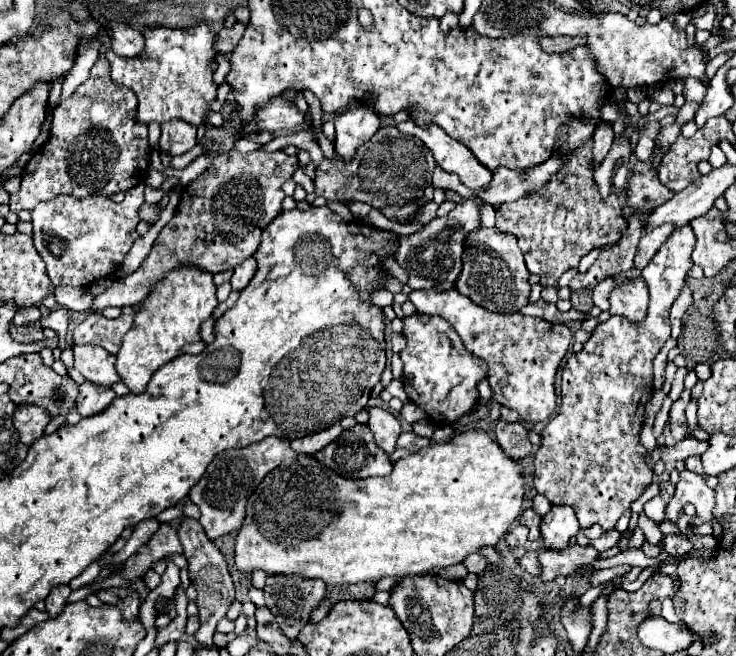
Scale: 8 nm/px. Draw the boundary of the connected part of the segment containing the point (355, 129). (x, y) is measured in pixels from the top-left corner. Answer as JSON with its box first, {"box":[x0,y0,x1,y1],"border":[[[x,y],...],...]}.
{"box":[334,106,380,162],"border":[[[358,106],[340,114],[334,120],[334,124],[336,124],[336,140],[334,140],[336,154],[340,156],[342,162],[350,162],[358,146],[362,146],[376,134],[376,130],[380,128],[380,118],[376,118],[370,108]]]}

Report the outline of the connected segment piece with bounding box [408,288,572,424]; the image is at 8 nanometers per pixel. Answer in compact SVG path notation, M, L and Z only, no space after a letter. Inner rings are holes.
M434 288L412 290L408 298L418 312L442 316L452 328L456 328L466 350L486 360L492 400L516 410L520 418L530 424L548 420L552 416L556 410L556 372L572 344L572 332L566 324L550 324L542 318L524 316L520 312L490 312L474 304L470 298L458 294L454 288L444 292L438 292Z

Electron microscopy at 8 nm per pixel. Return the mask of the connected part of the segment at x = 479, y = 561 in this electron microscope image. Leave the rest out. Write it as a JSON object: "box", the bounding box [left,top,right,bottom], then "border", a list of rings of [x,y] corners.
{"box":[462,554,488,574],"border":[[[470,554],[462,564],[468,568],[468,572],[478,574],[478,572],[482,572],[488,566],[488,560],[482,554]]]}

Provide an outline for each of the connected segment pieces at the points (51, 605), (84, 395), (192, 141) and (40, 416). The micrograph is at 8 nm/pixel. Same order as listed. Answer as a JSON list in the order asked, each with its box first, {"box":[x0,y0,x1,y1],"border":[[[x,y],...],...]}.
[{"box":[46,586,72,618],"border":[[[60,586],[60,588],[54,588],[54,590],[50,592],[50,596],[46,598],[46,610],[48,610],[50,618],[58,616],[58,614],[64,610],[64,606],[68,604],[70,592],[72,592],[70,586]]]},{"box":[76,382,116,418],"border":[[[84,382],[80,386],[80,394],[76,398],[76,410],[84,418],[94,416],[94,414],[104,412],[104,408],[110,406],[114,398],[116,398],[116,394],[110,388],[102,388],[102,386],[94,386],[90,382]]]},{"box":[160,120,196,158],"border":[[[172,120],[168,124],[162,124],[162,136],[160,136],[160,148],[170,158],[180,156],[196,146],[196,128],[182,122]]]},{"box":[14,404,50,446],"border":[[[24,404],[24,406],[18,406],[18,410],[14,412],[14,428],[20,434],[20,440],[28,446],[44,434],[44,428],[48,422],[50,422],[50,416],[40,406]]]}]

